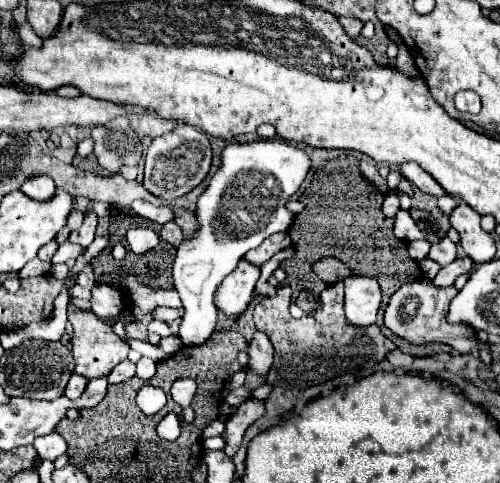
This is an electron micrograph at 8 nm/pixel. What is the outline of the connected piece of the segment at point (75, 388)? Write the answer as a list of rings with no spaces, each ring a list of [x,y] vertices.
[[[72,375],[70,381],[68,381],[68,385],[66,385],[66,389],[64,389],[64,395],[68,399],[78,399],[84,393],[86,383],[88,383],[88,379],[82,379],[80,375]]]

